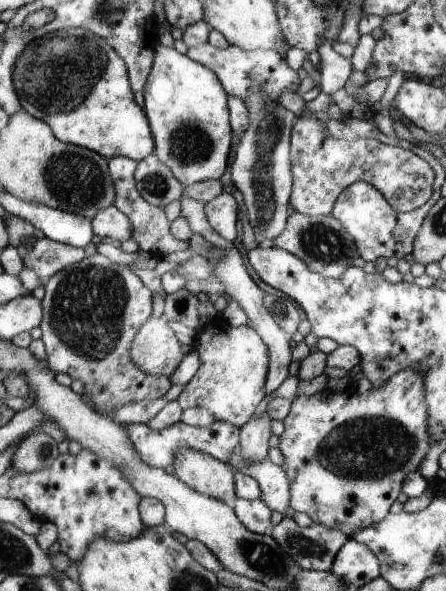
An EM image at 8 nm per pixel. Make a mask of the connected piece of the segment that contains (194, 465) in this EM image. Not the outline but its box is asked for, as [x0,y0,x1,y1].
[174,448,236,503]

